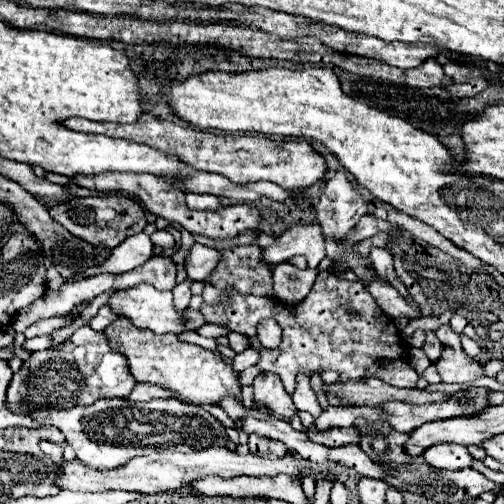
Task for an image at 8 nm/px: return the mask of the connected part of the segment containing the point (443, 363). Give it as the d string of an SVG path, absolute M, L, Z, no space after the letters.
M448 326L440 328L440 340L446 346L442 350L440 360L436 360L434 366L438 368L442 382L468 382L484 376L482 366L470 356L466 356L460 344L460 336L454 334Z

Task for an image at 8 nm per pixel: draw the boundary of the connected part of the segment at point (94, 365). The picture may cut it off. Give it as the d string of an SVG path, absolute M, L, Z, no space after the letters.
M82 326L70 340L56 348L34 352L32 358L14 374L6 396L6 408L18 414L22 400L30 400L32 408L72 408L76 404L94 404L100 398L126 400L136 386L136 380L132 380L124 356L110 350L112 348L104 340L102 332Z

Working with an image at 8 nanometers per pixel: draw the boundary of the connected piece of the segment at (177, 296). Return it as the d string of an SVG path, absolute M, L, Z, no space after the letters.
M186 280L186 282L182 282L182 284L176 284L174 286L174 290L172 290L172 294L174 294L174 304L176 304L176 308L180 308L180 310L186 310L188 308L188 302L190 302L190 282L192 280Z

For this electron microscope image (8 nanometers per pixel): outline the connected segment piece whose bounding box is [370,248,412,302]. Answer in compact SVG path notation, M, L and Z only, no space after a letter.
M372 248L372 250L370 250L370 260L372 260L374 270L378 272L378 276L380 276L384 282L392 284L402 296L406 296L408 302L412 302L406 286L400 282L400 278L398 278L396 272L394 272L394 260L392 260L390 252L386 252L384 248Z

